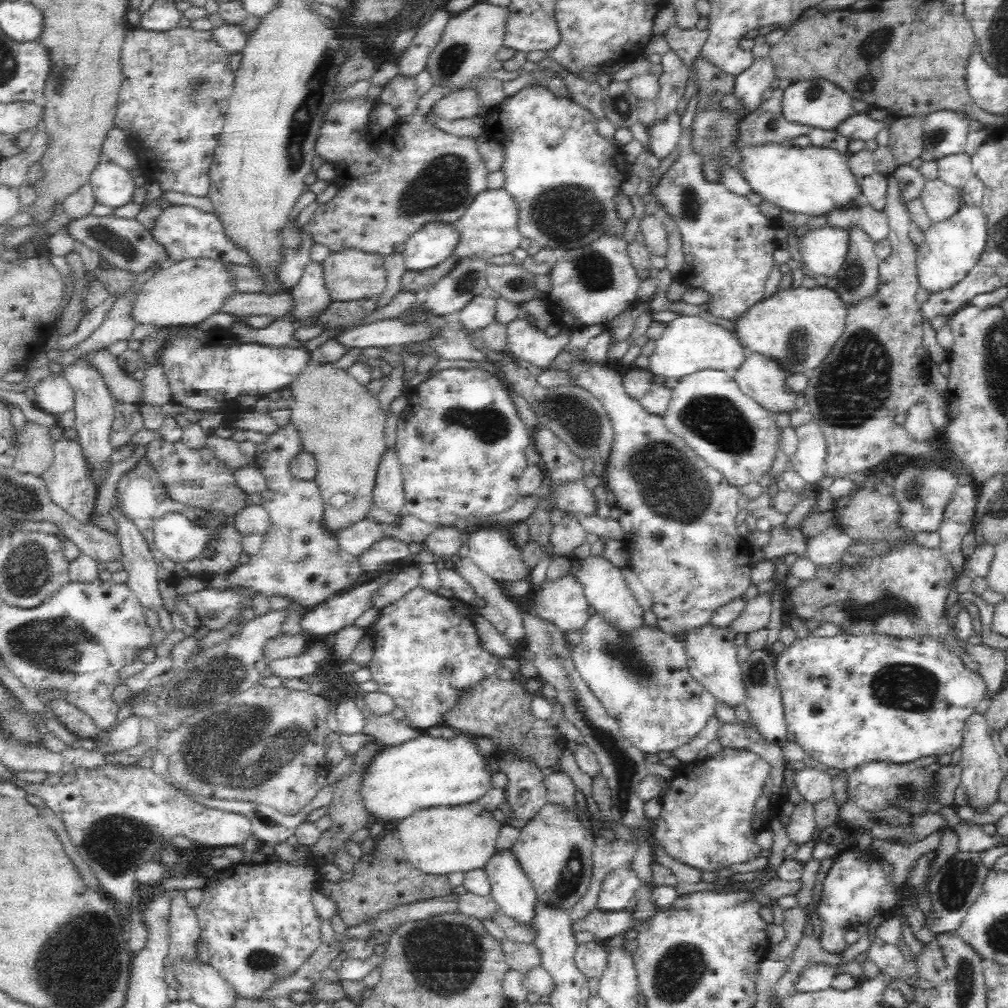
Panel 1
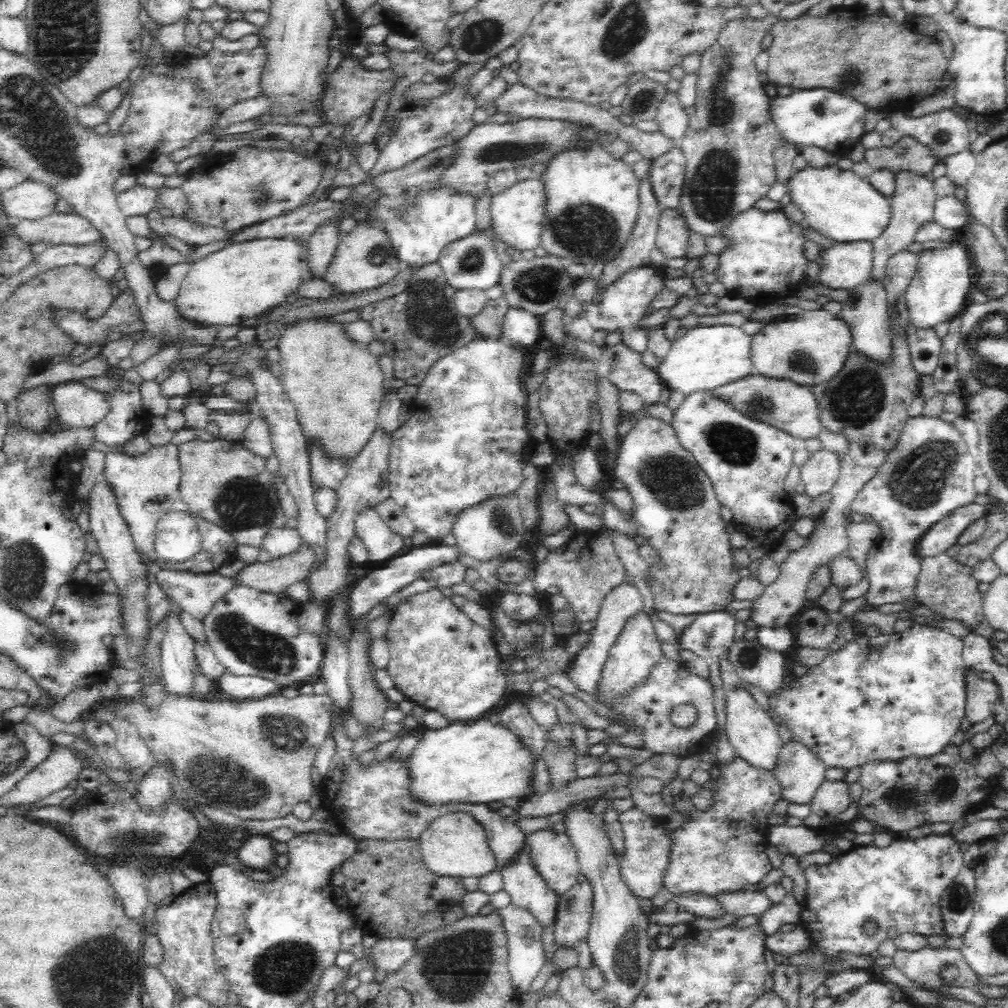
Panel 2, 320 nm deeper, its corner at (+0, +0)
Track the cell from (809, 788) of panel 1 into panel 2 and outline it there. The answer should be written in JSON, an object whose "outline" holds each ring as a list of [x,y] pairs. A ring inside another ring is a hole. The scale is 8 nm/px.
{"outline":[[[825,780],[810,800],[811,813],[803,820],[803,824],[815,830],[830,826],[838,822],[839,814],[851,804],[849,783],[846,780]]]}

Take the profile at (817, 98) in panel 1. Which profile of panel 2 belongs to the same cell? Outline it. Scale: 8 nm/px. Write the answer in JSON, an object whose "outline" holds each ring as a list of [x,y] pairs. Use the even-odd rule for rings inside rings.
{"outline":[[[828,88],[796,90],[788,96],[776,96],[770,101],[772,119],[786,141],[798,148],[817,146],[830,154],[846,155],[861,140],[867,109],[853,96],[840,96]]]}

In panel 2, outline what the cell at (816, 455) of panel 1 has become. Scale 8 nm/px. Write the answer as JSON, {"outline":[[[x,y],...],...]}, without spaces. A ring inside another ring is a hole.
{"outline":[[[828,449],[811,454],[810,460],[801,468],[801,483],[806,485],[805,494],[811,502],[829,493],[840,478],[840,456]]]}

